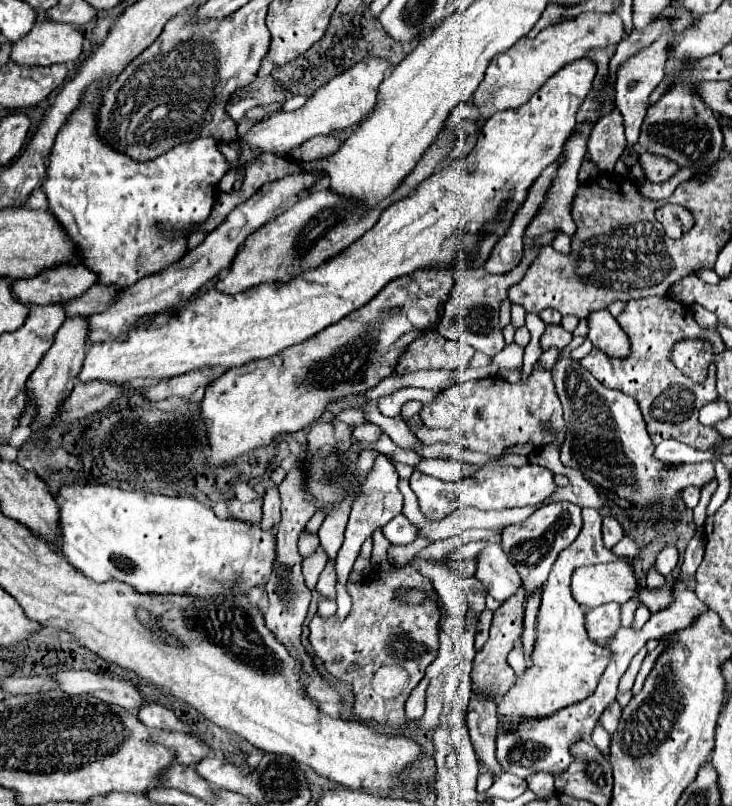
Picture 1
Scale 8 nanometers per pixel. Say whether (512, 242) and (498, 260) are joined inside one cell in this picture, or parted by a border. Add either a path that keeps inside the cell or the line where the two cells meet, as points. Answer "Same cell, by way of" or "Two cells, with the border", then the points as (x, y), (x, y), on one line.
Same cell, by way of (496, 251), (496, 259)

